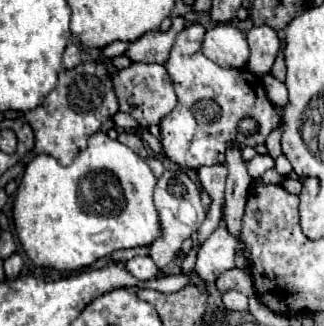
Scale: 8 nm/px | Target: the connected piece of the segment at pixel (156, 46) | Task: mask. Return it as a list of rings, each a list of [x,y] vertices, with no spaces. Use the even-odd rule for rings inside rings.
[[[172,18],[172,28],[168,32],[146,32],[142,38],[132,42],[126,50],[126,56],[132,62],[156,62],[164,64],[168,60],[170,48],[176,40],[176,34],[186,26],[184,18]]]

